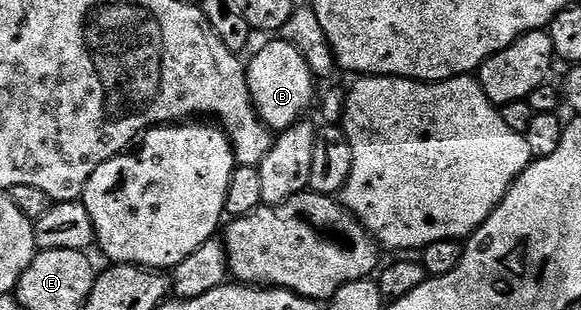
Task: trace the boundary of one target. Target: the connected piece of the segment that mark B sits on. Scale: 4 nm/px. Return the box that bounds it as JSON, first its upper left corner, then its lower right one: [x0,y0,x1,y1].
[246,39,317,134]

